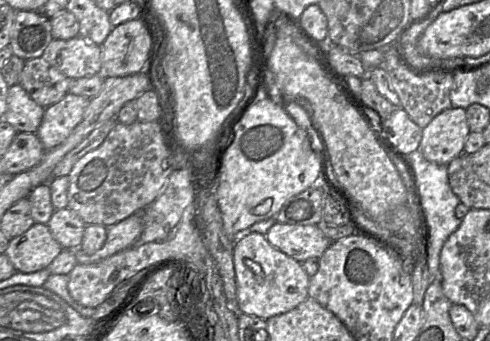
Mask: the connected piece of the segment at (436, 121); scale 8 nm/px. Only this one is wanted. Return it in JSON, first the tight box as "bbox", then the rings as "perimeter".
{"bbox":[418,107,469,165],"perimeter":[[[451,107],[434,117],[422,130],[418,150],[426,160],[448,165],[464,152],[469,133],[466,110]]]}

